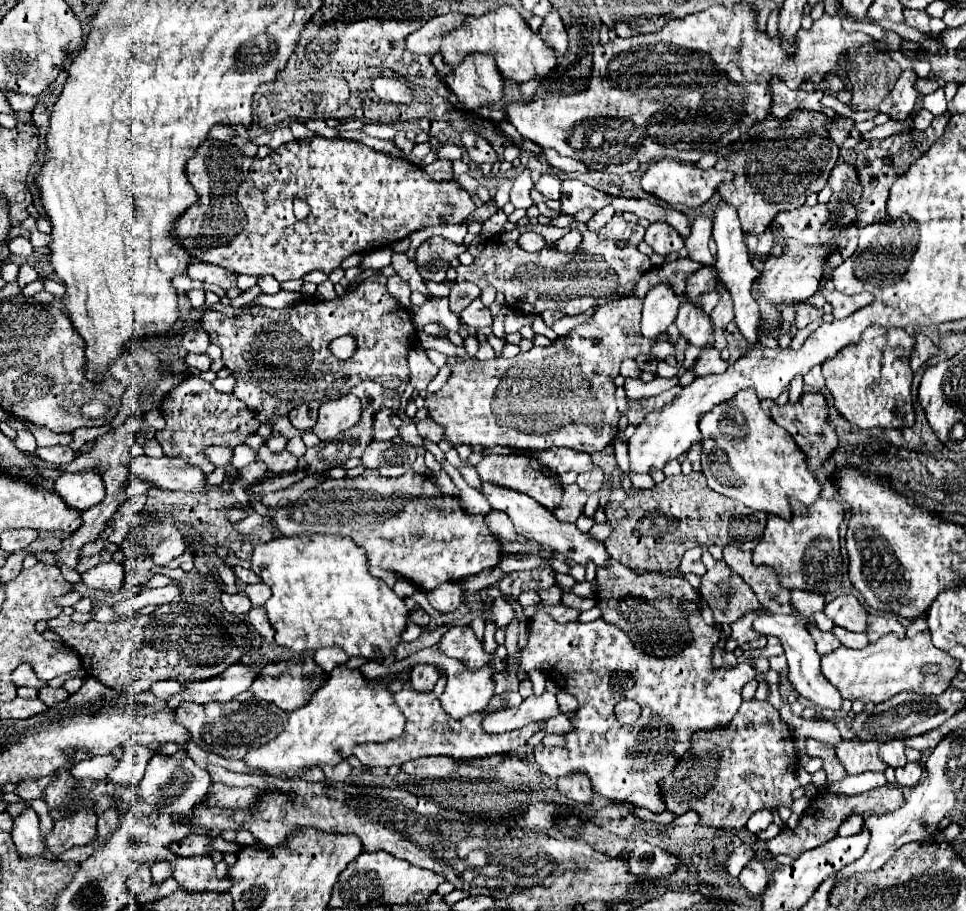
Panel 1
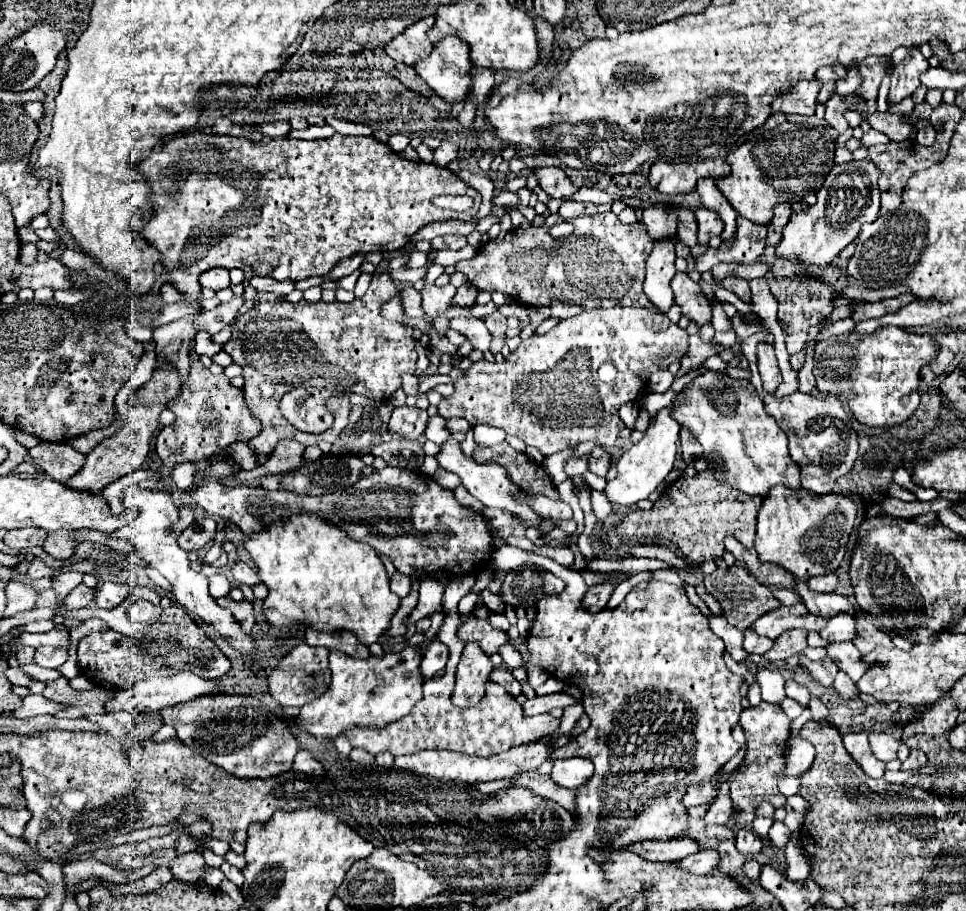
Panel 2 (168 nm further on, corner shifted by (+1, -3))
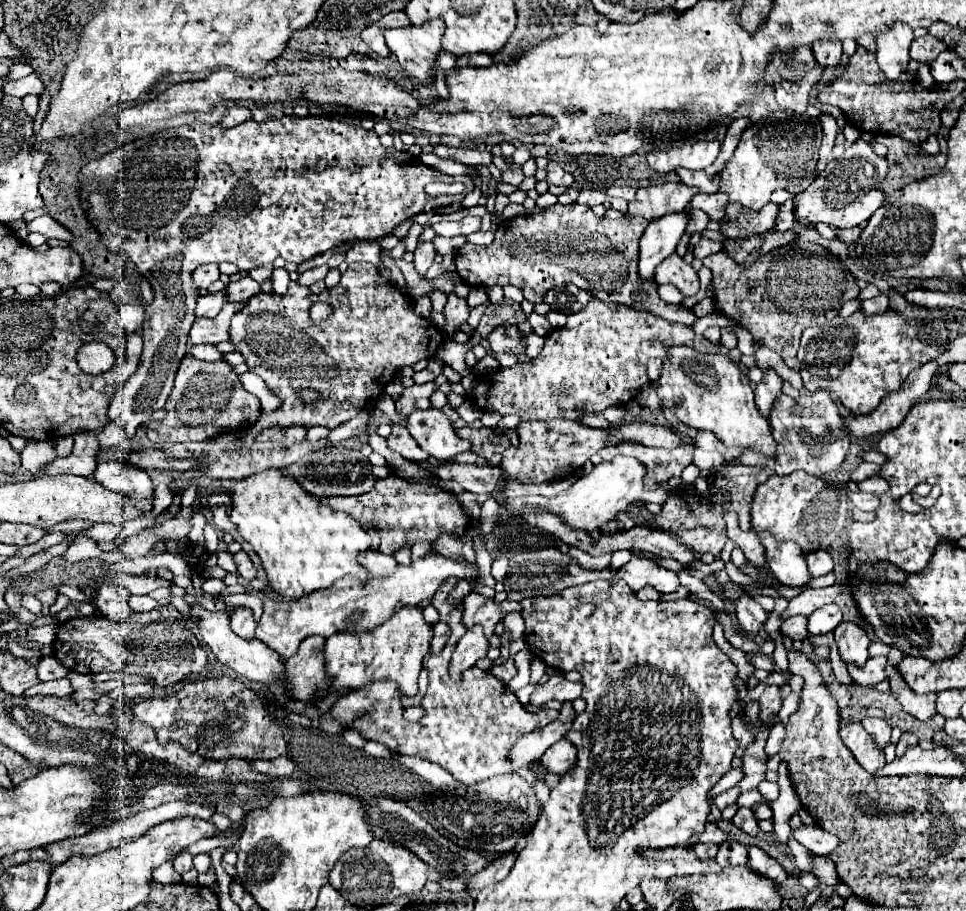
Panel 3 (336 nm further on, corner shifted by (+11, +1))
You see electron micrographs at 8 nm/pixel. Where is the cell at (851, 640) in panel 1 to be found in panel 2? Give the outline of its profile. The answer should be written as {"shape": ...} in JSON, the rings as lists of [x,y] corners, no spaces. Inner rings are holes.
{"shape":[[[834,615],[828,625],[820,631],[820,637],[830,641],[830,643],[842,643],[842,641],[852,641],[856,635],[854,627],[854,617],[852,615]]]}

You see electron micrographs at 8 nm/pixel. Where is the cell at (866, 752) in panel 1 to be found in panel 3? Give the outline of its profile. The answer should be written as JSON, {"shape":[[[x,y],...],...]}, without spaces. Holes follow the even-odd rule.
{"shape":[[[848,723],[848,725],[840,727],[840,737],[842,737],[844,745],[852,751],[856,761],[868,773],[874,775],[876,771],[880,771],[886,765],[884,755],[874,747],[874,741],[864,731],[864,727],[860,727],[860,723]]]}

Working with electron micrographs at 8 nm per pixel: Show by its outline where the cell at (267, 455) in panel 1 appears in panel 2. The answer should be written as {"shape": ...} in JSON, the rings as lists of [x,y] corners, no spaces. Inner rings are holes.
{"shape":[[[282,439],[276,445],[272,457],[264,465],[242,473],[244,475],[242,479],[252,481],[252,479],[258,479],[258,477],[264,477],[264,475],[278,475],[278,473],[294,471],[296,467],[302,465],[302,455],[304,455],[302,443],[298,443],[296,439]]]}

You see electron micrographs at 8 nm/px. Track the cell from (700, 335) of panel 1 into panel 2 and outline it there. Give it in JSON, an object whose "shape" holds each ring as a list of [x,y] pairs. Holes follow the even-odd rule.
{"shape":[[[678,271],[672,279],[672,291],[676,303],[682,307],[682,313],[688,315],[698,325],[704,325],[712,319],[712,309],[704,293],[700,291],[700,285],[690,279],[688,273]]]}

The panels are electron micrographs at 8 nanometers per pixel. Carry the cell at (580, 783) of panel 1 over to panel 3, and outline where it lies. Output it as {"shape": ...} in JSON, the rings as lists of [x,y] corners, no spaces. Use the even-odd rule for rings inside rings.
{"shape":[[[566,739],[554,743],[544,755],[542,755],[542,765],[552,773],[552,775],[566,775],[570,769],[576,765],[576,747],[570,745]]]}

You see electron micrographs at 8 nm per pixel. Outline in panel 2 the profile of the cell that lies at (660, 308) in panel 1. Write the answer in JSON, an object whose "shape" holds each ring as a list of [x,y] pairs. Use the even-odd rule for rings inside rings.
{"shape":[[[676,237],[654,241],[654,249],[646,261],[646,279],[644,279],[644,293],[656,305],[660,313],[668,313],[674,305],[674,295],[670,289],[670,281],[676,273],[674,261],[676,251],[674,245],[678,243]]]}

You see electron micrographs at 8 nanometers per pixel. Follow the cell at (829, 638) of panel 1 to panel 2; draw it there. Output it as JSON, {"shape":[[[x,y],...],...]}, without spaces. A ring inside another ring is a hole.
{"shape":[[[840,643],[840,645],[828,645],[826,647],[828,657],[832,657],[840,671],[844,671],[854,683],[868,671],[868,665],[862,663],[862,655],[852,643]]]}

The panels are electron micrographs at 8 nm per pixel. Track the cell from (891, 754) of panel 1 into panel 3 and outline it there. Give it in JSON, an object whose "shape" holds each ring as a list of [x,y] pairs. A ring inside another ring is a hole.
{"shape":[[[868,717],[868,719],[862,721],[862,727],[864,727],[866,731],[870,731],[876,747],[878,747],[880,751],[884,751],[886,745],[888,745],[888,741],[890,741],[890,725],[888,725],[884,719]]]}

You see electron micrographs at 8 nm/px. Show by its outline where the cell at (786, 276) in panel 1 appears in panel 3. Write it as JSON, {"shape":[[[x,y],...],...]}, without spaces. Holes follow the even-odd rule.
{"shape":[[[858,139],[850,147],[852,155],[844,159],[834,159],[826,165],[824,171],[816,175],[816,179],[808,185],[806,191],[796,195],[794,199],[794,219],[796,225],[810,229],[818,223],[826,223],[834,229],[850,229],[864,225],[878,207],[884,205],[884,195],[878,187],[886,177],[886,159],[876,155],[870,145]]]}

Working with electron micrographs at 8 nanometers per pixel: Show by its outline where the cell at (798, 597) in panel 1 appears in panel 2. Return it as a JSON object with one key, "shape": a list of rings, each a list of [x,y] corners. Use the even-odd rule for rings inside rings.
{"shape":[[[830,573],[830,575],[818,575],[816,579],[808,579],[808,585],[810,589],[814,591],[822,591],[822,593],[828,593],[828,591],[834,591],[836,585],[838,585],[838,573]]]}

